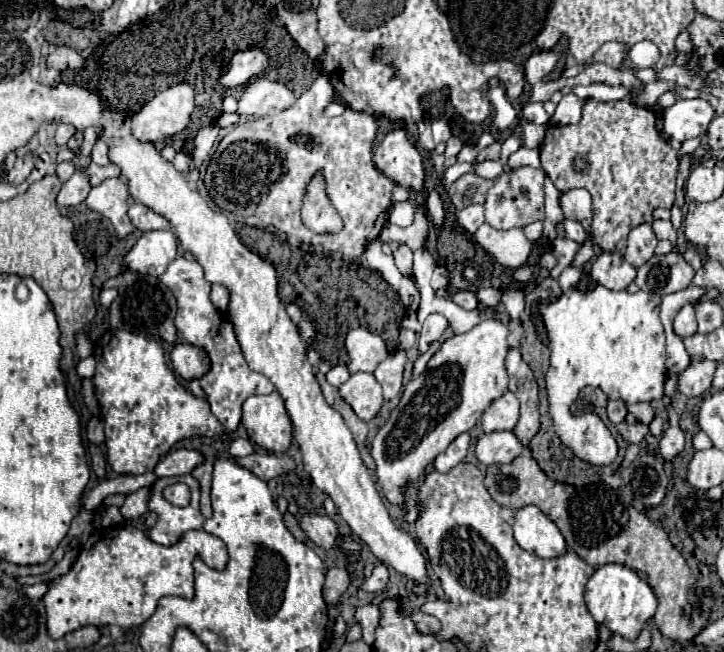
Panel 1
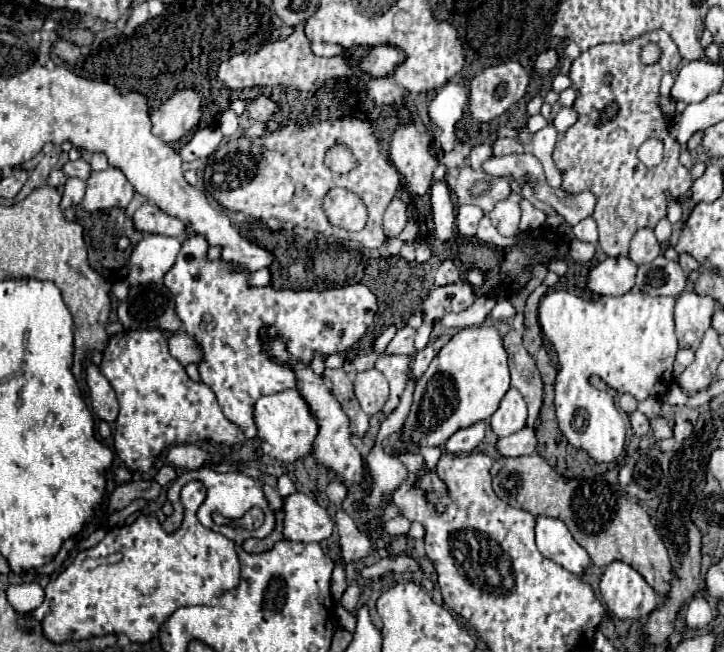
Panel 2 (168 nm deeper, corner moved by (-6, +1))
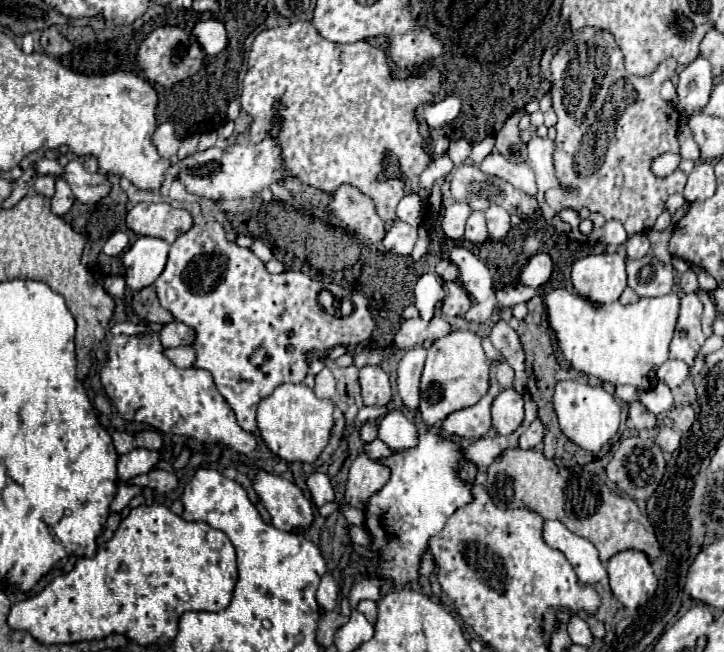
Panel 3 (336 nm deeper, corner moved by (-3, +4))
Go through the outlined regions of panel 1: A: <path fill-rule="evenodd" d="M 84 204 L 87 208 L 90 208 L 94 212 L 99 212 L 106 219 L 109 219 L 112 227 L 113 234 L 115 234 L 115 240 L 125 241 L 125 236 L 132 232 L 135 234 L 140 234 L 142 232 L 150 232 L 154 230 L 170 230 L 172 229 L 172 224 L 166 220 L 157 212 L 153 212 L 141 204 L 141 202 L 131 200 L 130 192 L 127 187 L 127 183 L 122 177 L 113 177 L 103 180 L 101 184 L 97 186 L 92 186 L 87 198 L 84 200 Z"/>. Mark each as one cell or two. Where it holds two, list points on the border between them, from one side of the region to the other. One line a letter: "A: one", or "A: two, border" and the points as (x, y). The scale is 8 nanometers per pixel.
A: two, border (131, 200), (127, 208), (127, 214), (130, 223), (136, 231)

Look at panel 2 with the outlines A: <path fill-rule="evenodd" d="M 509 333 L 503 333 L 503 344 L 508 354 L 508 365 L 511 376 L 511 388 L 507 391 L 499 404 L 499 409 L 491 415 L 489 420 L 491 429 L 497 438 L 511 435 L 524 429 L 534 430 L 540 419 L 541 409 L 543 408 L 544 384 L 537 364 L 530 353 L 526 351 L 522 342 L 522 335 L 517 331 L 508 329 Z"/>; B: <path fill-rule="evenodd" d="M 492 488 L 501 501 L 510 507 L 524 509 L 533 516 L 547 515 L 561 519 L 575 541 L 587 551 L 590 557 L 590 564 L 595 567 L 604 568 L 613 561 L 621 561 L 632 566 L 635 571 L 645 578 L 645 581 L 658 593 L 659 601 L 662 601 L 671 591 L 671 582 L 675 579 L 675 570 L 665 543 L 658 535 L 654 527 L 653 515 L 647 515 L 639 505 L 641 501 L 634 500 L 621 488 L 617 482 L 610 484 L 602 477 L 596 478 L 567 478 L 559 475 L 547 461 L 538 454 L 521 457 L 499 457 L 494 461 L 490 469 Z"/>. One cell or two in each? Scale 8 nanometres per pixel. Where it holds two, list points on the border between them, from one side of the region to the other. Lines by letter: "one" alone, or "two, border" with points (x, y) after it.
A: two, border (511, 387), (513, 386), (518, 391), (527, 405), (526, 425)
B: one

